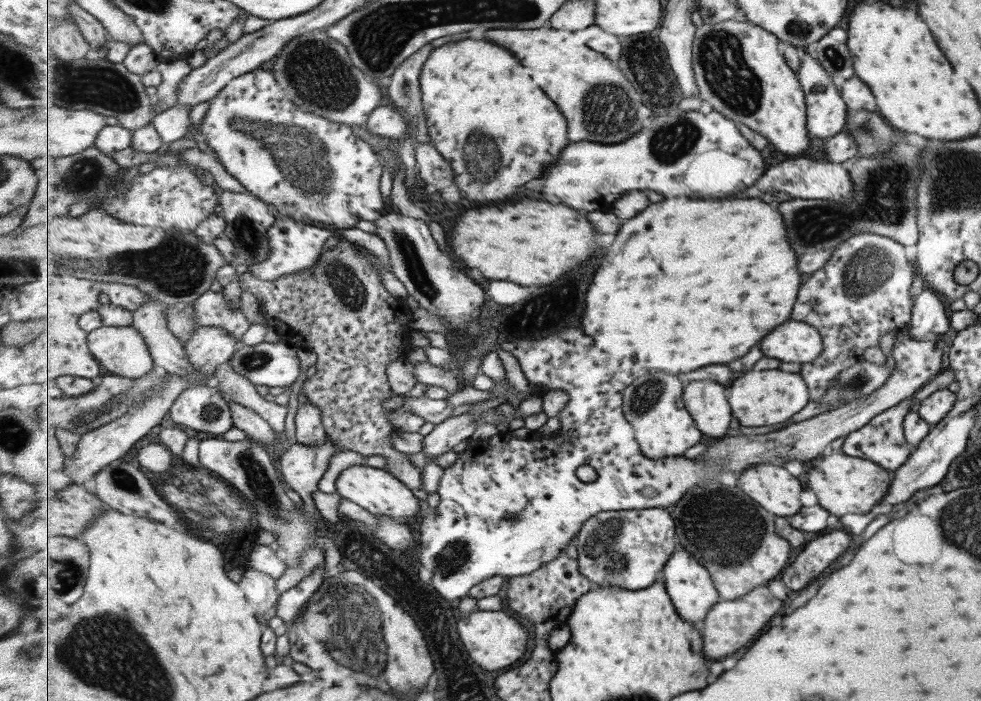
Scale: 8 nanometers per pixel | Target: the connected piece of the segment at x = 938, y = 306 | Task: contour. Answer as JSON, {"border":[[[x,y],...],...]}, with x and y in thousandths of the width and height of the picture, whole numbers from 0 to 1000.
{"border":[[[941,411],[932,428],[926,462],[926,476],[933,486],[941,485],[943,476],[961,476],[967,468],[967,447],[958,422]]]}

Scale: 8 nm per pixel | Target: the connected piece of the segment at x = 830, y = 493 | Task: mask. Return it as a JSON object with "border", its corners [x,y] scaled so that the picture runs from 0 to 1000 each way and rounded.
{"border":[[[855,641],[848,645],[847,650],[829,659],[829,668],[823,673],[823,696],[831,702],[833,719],[849,736],[884,733],[902,708],[906,688],[910,682],[908,676],[909,672],[904,673],[888,658],[862,650]]]}

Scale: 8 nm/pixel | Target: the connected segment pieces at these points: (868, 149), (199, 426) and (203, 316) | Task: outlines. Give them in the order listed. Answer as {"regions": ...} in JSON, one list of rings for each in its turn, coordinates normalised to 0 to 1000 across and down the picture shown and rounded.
{"regions":[[[[864,154],[860,187],[865,187],[874,201],[876,223],[886,223],[908,208],[908,197],[914,194],[908,178],[894,160]]],[[[219,545],[188,556],[174,579],[173,596],[198,616],[229,619],[239,608],[233,568]]],[[[226,412],[223,417],[211,415],[198,434],[201,468],[221,465],[225,471],[233,471],[242,485],[247,485],[257,462],[244,442],[235,442]]]]}

